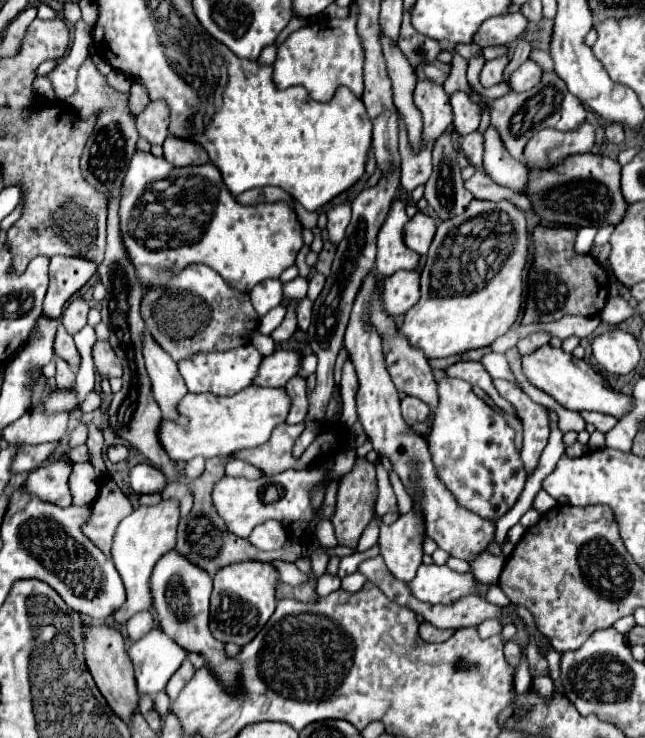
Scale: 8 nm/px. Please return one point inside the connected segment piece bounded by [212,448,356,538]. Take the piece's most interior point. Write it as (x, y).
(242, 503)

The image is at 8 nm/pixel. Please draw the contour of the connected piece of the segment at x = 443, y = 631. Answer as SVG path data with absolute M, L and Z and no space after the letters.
M426 626L424 628L424 638L430 642L442 642L448 640L454 634L454 628L436 628L436 626Z

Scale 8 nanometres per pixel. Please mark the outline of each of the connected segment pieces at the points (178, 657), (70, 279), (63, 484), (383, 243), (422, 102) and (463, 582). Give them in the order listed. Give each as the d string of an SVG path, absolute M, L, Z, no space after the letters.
M154 628L128 648L128 656L134 664L138 692L156 694L166 688L170 676L186 658L186 652L174 640L164 636L160 628Z
M54 256L50 260L50 286L42 316L60 318L64 304L94 276L96 270L98 264L92 264L90 260Z
M62 460L42 464L30 472L30 476L26 478L20 490L24 494L32 494L40 498L42 502L50 502L60 508L66 508L72 504L72 496L68 488L70 470L72 466Z
M398 200L392 204L390 214L378 234L376 270L380 272L380 276L390 276L396 270L416 270L420 266L420 256L412 252L402 240L406 222L408 216L404 204Z
M418 80L414 90L414 104L424 118L424 144L430 138L440 136L440 132L444 132L446 126L452 122L448 94L440 84L434 84L432 80Z
M422 564L416 576L408 582L412 596L428 604L450 604L464 594L474 594L474 576L452 572L448 566Z

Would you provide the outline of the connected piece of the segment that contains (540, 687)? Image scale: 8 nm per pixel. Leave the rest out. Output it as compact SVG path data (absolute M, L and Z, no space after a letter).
M549 676L534 677L532 680L532 688L534 688L542 698L550 698L554 692L554 684Z

